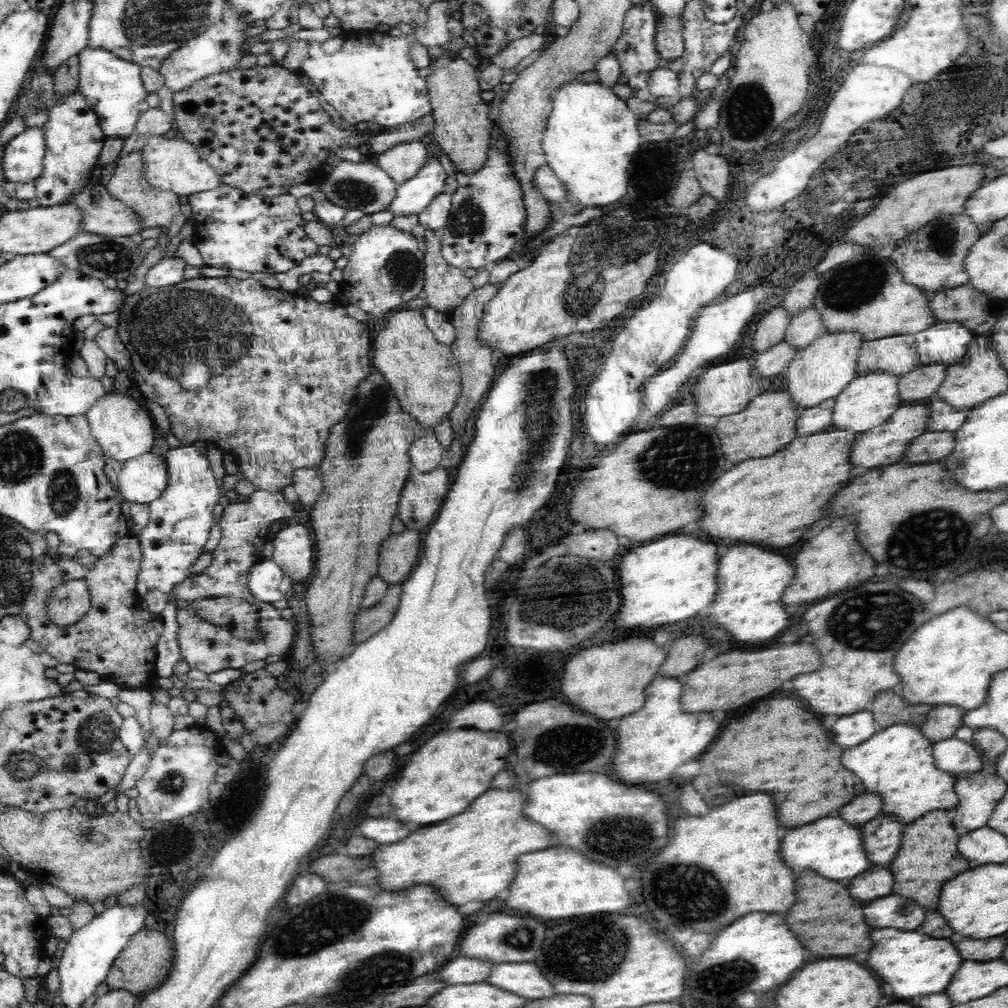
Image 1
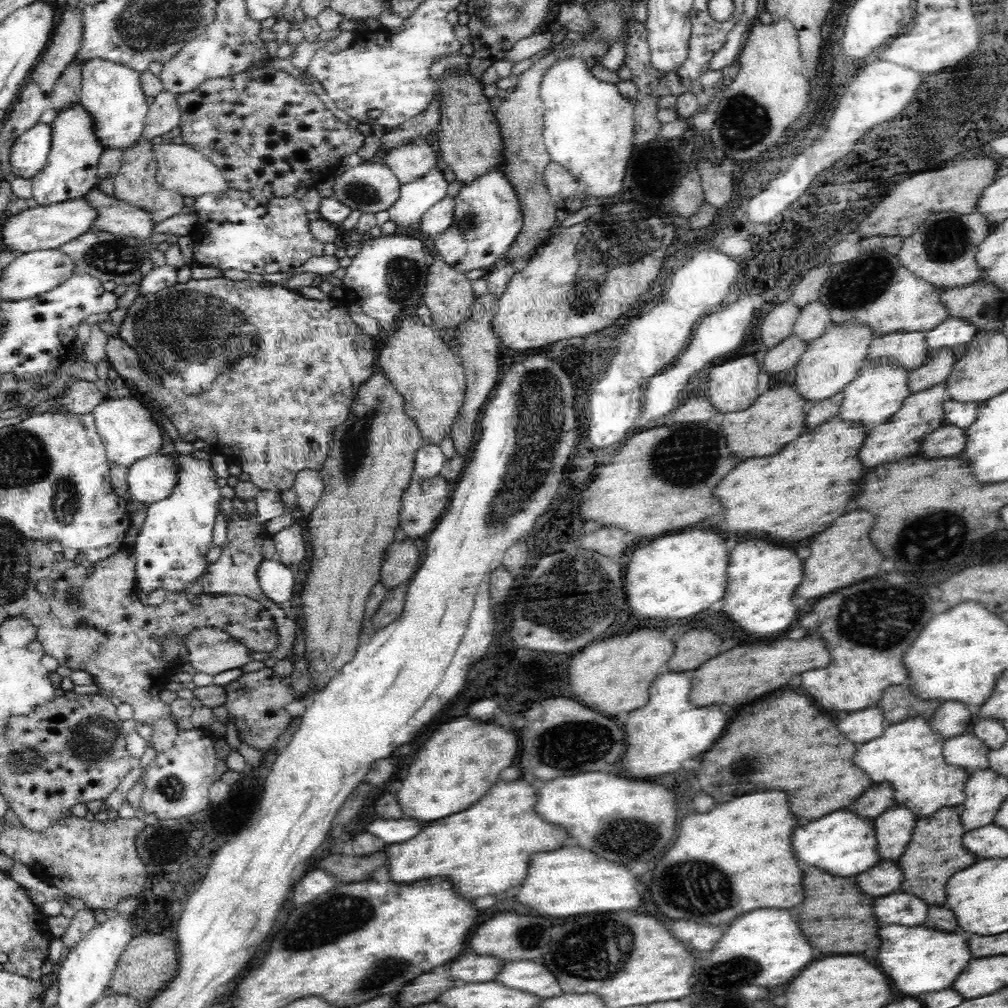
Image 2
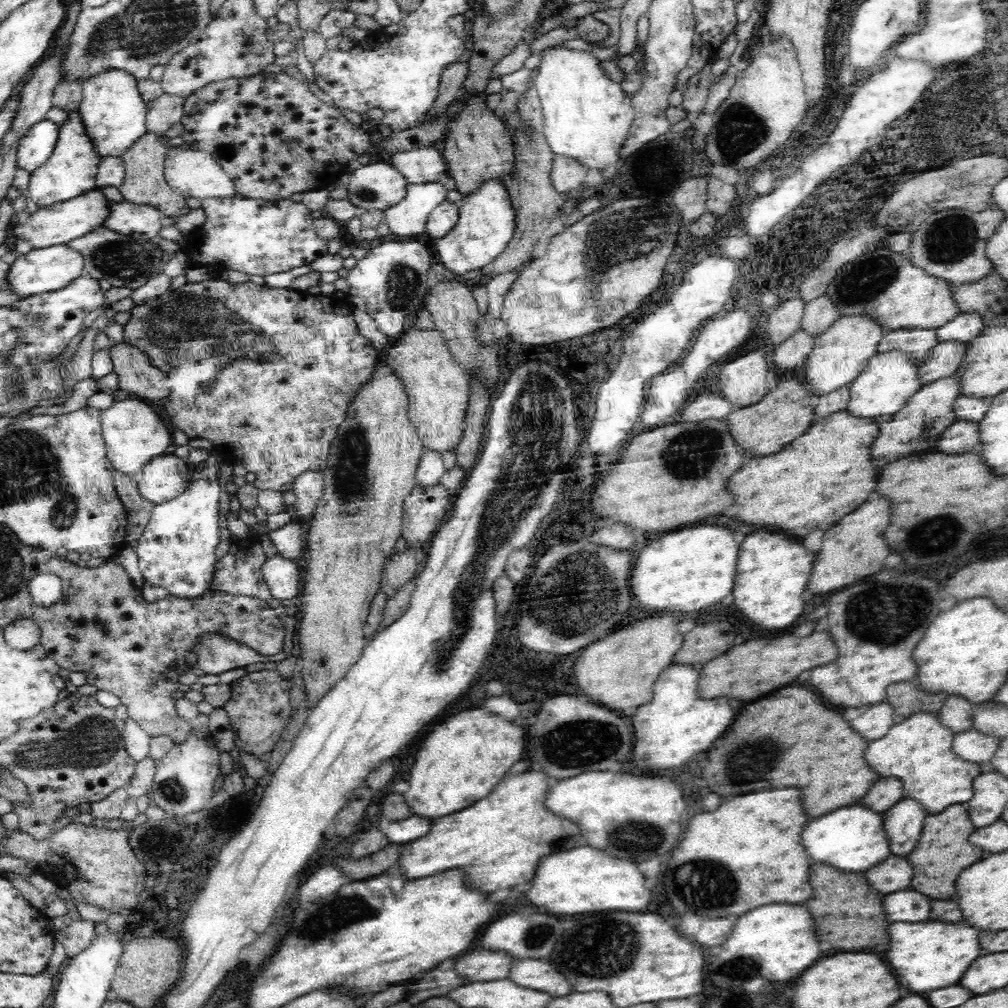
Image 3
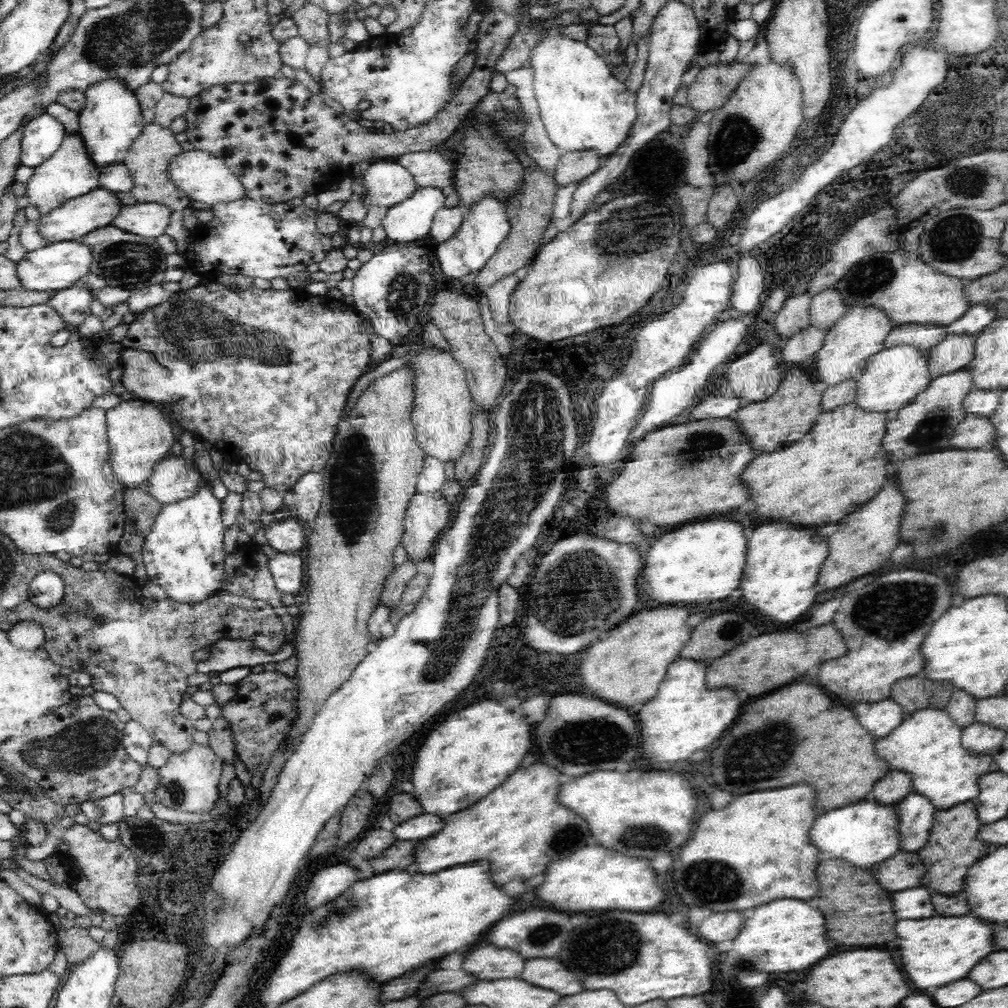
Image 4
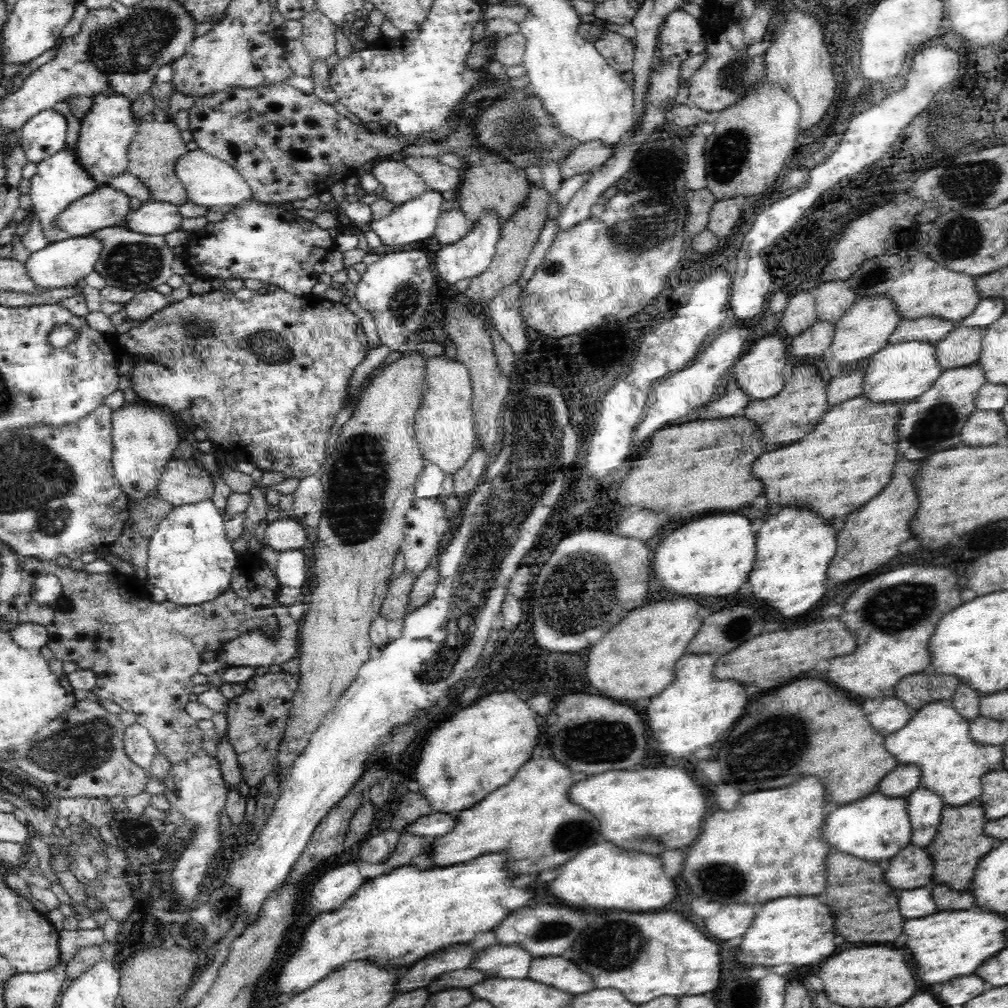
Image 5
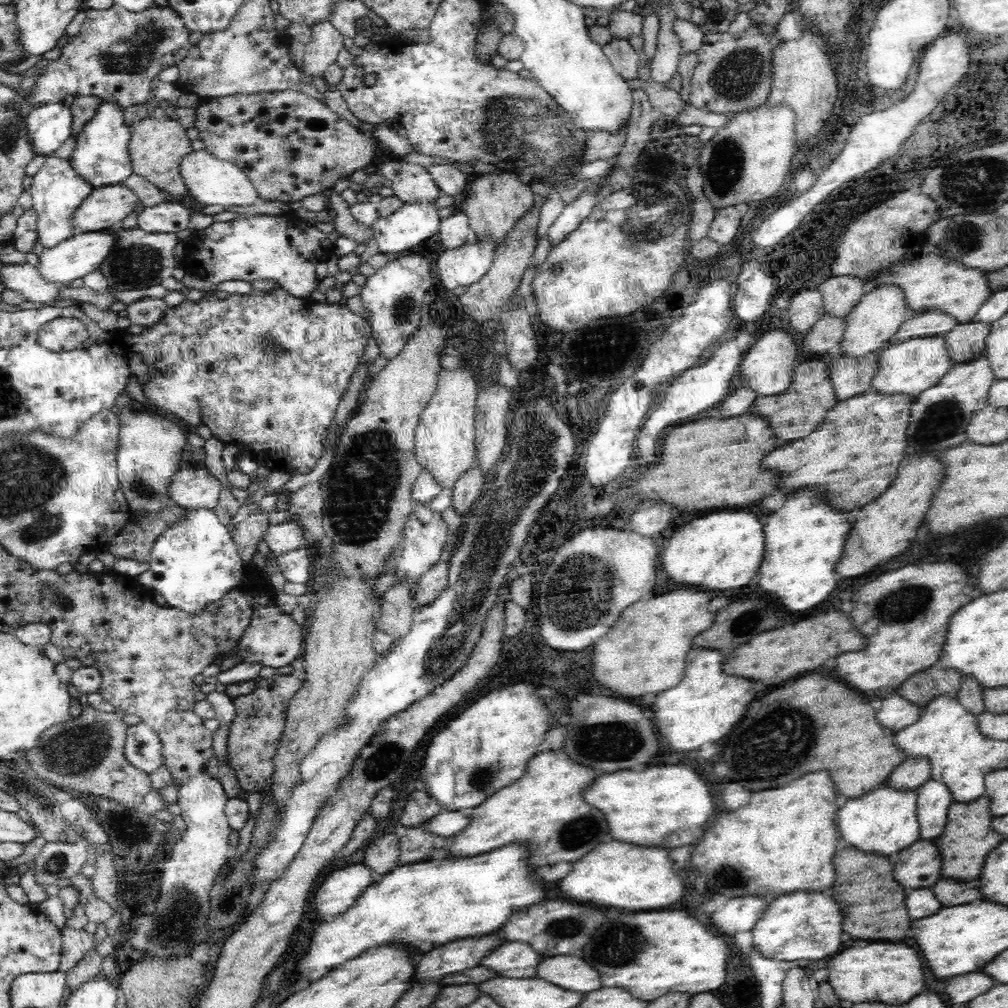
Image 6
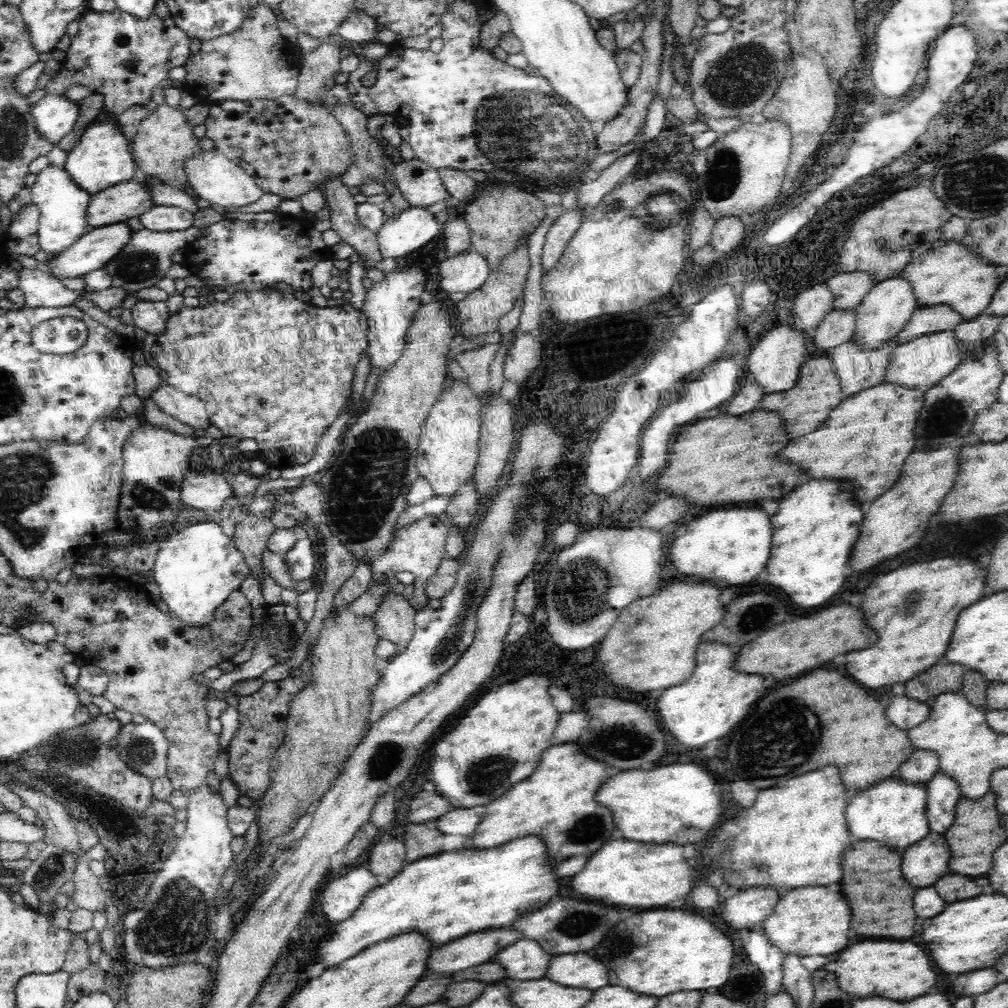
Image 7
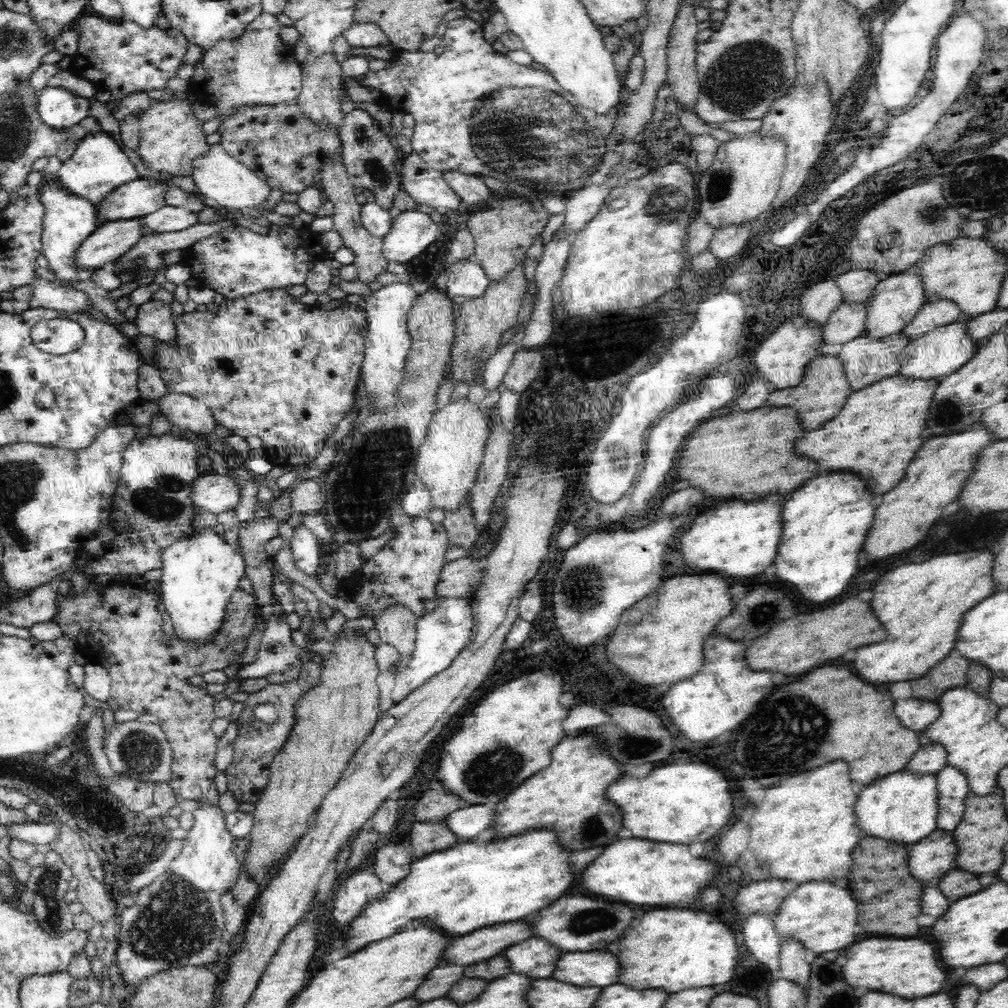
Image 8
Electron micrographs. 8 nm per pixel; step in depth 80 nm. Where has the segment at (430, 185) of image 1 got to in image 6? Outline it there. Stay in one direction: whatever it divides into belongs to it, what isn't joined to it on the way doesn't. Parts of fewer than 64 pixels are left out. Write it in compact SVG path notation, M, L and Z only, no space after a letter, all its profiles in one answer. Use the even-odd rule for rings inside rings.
M434 202L404 203L391 215L377 218L371 229L379 252L385 255L412 252L414 246L436 238L441 220Z

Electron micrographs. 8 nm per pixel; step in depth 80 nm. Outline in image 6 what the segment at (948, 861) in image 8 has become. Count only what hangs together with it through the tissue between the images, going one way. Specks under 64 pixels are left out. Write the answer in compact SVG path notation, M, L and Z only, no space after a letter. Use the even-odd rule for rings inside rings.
M919 839L894 857L894 879L907 890L931 887L940 876L940 849L934 840Z

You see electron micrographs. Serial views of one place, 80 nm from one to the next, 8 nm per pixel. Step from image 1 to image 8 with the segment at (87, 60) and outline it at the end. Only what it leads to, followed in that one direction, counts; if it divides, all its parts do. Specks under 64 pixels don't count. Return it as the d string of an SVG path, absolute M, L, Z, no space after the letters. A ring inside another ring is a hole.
M96 130L84 135L77 143L74 154L63 162L56 172L59 177L59 186L68 191L68 194L78 194L80 198L91 202L95 207L116 187L139 177L134 164L126 153L116 143L112 135L103 130Z

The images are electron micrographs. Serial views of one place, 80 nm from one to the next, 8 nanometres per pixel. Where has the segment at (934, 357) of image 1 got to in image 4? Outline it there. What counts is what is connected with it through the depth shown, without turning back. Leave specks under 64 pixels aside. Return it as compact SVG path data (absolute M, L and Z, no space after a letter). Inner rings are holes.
M984 303L972 305L958 320L946 326L947 335L970 334L978 336L996 316L996 307Z

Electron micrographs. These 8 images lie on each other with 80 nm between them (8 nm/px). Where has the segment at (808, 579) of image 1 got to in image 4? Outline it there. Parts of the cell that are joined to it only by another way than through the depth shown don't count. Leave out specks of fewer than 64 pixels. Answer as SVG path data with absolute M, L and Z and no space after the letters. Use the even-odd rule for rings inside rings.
M886 482L880 494L845 516L838 523L838 530L826 539L830 546L816 584L820 584L822 590L832 590L880 570L892 556L892 550L900 544L900 538L896 538L896 530L900 530L900 514L904 514L904 498L900 498L900 490L896 490L892 482Z

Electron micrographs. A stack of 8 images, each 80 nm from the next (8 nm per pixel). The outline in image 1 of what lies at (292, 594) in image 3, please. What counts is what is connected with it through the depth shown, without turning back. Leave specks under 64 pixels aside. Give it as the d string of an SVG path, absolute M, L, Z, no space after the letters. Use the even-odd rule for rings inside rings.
M261 559L248 572L248 587L259 602L274 603L288 599L286 573L272 559Z

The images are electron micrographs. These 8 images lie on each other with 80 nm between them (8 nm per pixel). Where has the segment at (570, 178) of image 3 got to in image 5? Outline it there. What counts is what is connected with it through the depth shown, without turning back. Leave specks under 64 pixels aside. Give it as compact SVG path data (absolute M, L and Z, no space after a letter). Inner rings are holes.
M590 141L586 145L575 147L570 154L559 161L562 180L588 170L597 170L608 158L612 158L618 146L604 146L599 142Z

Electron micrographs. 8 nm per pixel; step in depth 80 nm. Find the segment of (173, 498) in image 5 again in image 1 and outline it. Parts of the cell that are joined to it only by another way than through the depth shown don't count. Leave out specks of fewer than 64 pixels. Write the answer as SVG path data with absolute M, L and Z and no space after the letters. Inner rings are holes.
M151 451L128 459L118 474L117 491L122 501L149 505L166 488L166 463Z

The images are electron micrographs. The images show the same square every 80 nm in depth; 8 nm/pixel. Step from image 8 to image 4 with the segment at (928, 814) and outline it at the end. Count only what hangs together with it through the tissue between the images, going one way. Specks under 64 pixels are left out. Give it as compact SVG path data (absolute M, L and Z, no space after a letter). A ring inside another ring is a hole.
M870 796L861 801L821 813L812 822L808 840L816 847L818 860L836 859L844 864L870 869L900 851L897 834L897 803L882 805Z

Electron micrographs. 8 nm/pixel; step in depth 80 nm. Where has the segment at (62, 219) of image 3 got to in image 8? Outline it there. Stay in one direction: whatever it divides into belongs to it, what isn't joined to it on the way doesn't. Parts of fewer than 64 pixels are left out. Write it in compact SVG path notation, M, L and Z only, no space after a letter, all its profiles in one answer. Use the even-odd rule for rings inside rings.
M138 178L126 182L96 206L96 220L98 217L107 218L107 221L144 217L167 205L166 190L168 184L155 179Z

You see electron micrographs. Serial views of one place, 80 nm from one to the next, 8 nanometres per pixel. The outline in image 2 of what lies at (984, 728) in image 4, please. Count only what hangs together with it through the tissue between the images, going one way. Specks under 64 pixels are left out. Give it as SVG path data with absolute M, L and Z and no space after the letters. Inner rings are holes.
M964 732L946 739L942 751L944 761L948 765L964 767L968 774L980 769L988 769L988 755L992 752L973 732Z

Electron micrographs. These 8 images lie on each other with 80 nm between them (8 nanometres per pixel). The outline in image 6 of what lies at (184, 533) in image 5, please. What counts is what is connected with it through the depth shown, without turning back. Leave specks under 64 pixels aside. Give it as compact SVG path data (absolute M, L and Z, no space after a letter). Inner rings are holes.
M188 508L184 513L156 538L148 557L148 570L134 579L151 592L158 591L166 600L166 606L196 614L240 586L246 574L246 562L241 559L232 533L220 523L213 510Z

